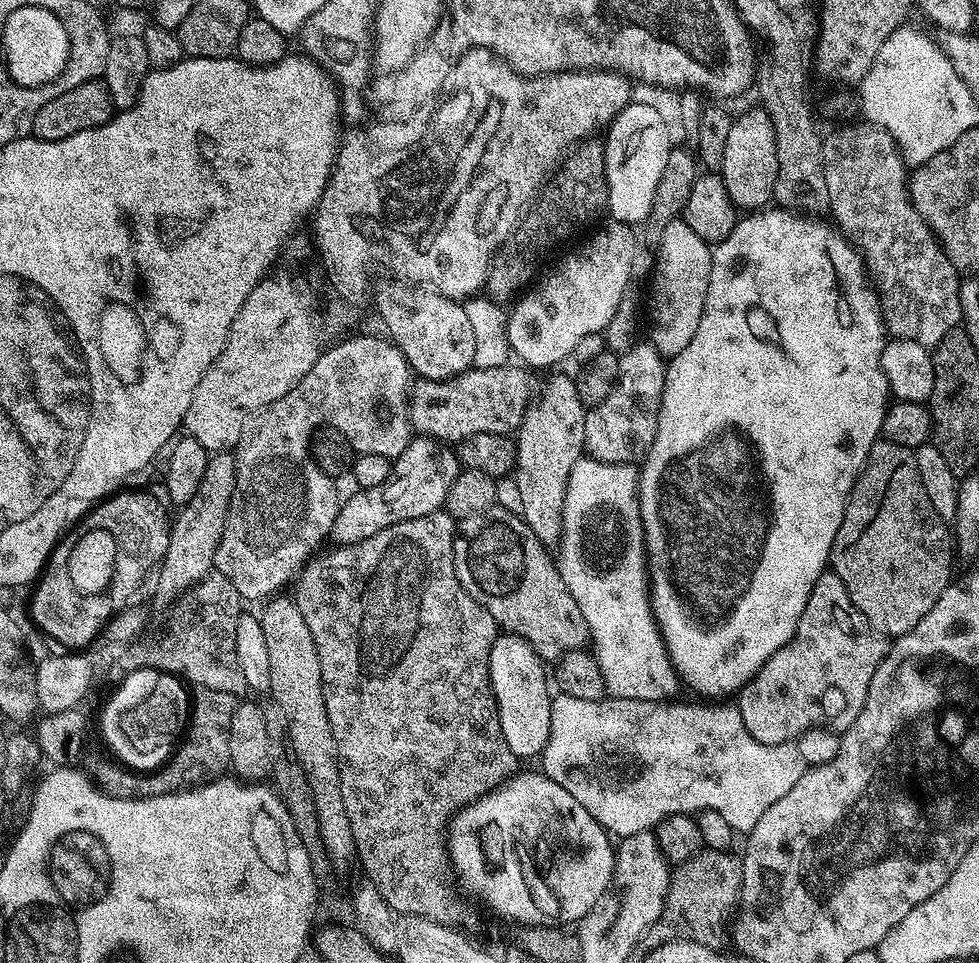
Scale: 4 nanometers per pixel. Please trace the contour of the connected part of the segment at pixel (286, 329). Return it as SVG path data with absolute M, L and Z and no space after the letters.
M260 280L258 286L250 290L250 298L242 302L242 310L238 310L238 314L232 319L230 334L226 338L222 354L218 354L218 358L214 358L206 374L202 374L190 398L190 406L186 410L182 428L210 454L235 449L242 424L246 422L248 416L270 406L294 386L298 386L301 378L310 370L310 366L314 366L314 362L318 361L323 340L320 318L310 310L301 311L300 301L292 298L295 293L296 288L292 285L271 287Z

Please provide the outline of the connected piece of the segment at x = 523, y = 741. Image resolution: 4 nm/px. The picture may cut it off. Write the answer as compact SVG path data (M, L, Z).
M497 635L488 655L488 683L496 699L496 713L506 746L517 758L539 757L550 738L550 706L545 661L521 636Z

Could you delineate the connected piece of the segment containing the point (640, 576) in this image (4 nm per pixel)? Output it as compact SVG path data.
M581 458L574 462L564 499L564 535L558 551L560 577L578 602L588 623L591 641L597 644L594 655L604 675L609 697L617 700L659 700L668 702L682 688L669 649L660 635L650 599L650 568L646 563L644 523L640 517L640 489L636 464L607 464Z

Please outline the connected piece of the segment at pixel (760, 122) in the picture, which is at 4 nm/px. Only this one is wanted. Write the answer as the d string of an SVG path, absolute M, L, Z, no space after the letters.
M755 107L733 119L730 135L726 138L726 154L718 169L718 175L724 179L728 196L740 210L763 209L771 201L768 199L779 181L780 163L776 153L774 126L764 113L763 107Z

